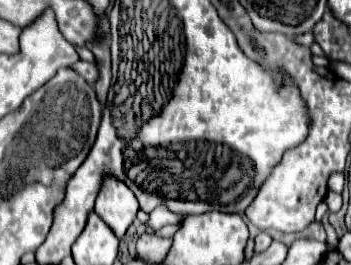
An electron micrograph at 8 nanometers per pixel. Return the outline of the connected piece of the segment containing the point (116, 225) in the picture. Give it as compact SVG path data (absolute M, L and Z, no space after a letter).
M116 178L104 180L100 196L96 198L94 212L112 228L118 238L126 234L128 226L136 220L138 210L138 200L124 182Z

